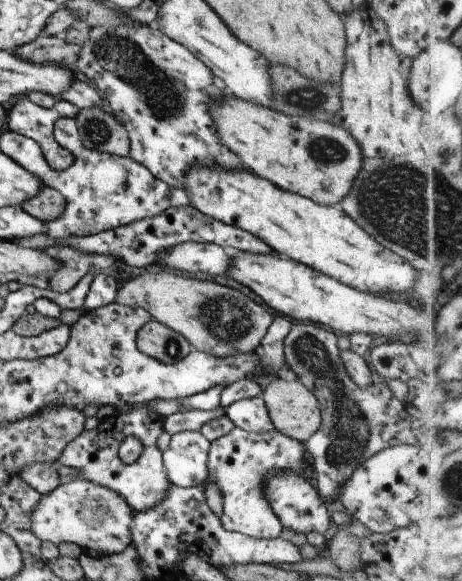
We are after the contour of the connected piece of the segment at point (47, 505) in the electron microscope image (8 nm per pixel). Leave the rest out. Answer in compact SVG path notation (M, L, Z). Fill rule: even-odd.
M82 477L75 478L68 483L60 483L57 489L53 489L47 495L41 495L39 505L31 509L31 531L39 541L50 541L58 546L60 543L68 542L77 544L83 551L98 556L111 556L125 551L131 544L131 523L133 523L133 509L127 501L117 495L115 491L103 486L94 485Z

